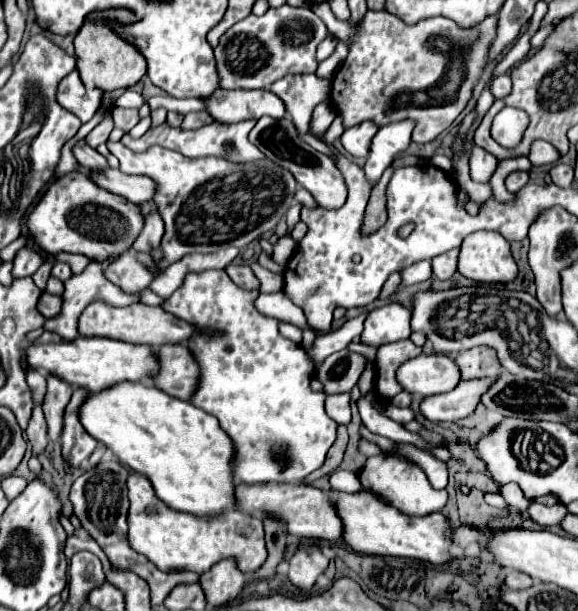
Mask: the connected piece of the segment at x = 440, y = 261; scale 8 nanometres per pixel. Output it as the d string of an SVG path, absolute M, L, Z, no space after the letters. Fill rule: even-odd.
M451 249L439 257L433 257L433 275L437 279L451 279L457 273L457 257L459 249Z

